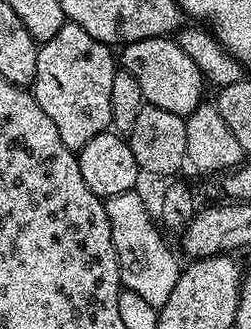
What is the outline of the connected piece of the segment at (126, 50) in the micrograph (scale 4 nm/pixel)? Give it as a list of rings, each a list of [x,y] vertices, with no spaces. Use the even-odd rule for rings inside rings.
[[[170,35],[141,38],[137,42],[129,42],[122,45],[121,52],[123,52],[123,60],[121,56],[122,71],[133,74],[133,78],[137,78],[137,86],[141,86],[141,94],[146,103],[153,106],[161,106],[161,110],[169,110],[169,114],[177,114],[184,118],[189,114],[193,114],[193,110],[197,110],[197,106],[204,103],[204,76],[201,70],[197,68],[196,63],[181,50]]]

